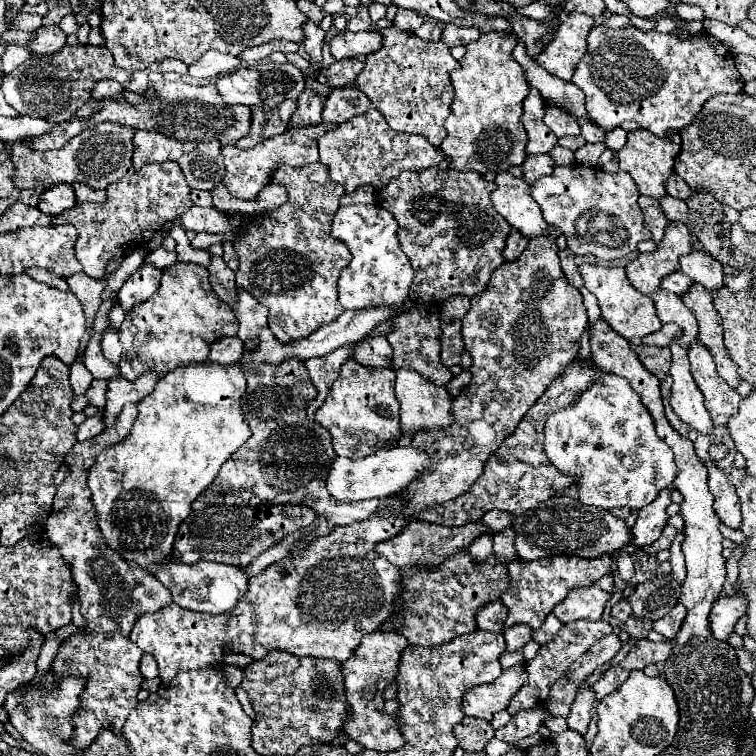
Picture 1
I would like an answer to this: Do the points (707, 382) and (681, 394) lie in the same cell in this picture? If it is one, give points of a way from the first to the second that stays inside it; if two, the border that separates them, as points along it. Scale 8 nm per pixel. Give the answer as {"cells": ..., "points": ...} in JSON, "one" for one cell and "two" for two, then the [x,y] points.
{"cells":"two","points":[[689,349],[688,359],[692,377],[698,389],[702,392],[704,405],[715,426]]}

